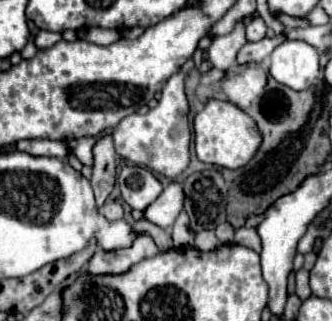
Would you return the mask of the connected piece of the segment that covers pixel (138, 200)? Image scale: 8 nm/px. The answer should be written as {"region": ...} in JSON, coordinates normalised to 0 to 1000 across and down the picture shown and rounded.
{"region":[[[370,514],[352,545],[352,570],[364,589],[370,626],[389,645],[419,657],[431,657],[455,632],[455,620],[473,620],[479,601],[491,595],[491,576],[437,520]]]}

